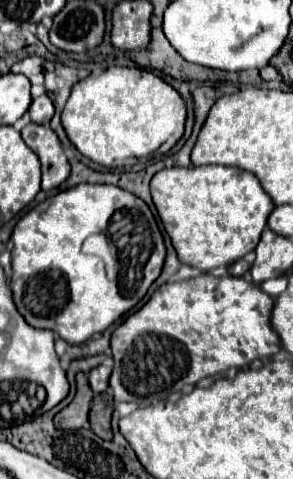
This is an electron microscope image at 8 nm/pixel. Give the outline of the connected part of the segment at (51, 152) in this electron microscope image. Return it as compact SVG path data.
M26 123L22 127L24 143L40 157L42 161L42 189L50 191L64 183L70 175L70 163L64 155L58 135L48 125Z

